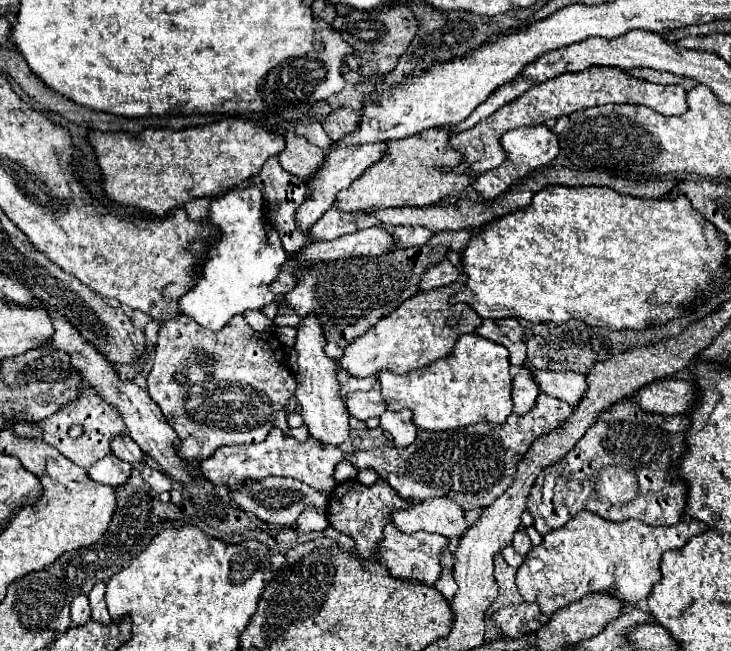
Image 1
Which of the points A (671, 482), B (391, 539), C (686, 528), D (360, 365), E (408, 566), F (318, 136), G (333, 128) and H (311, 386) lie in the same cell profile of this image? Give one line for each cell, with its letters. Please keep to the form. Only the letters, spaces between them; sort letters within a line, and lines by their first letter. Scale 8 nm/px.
A
B E
C
D
F
G
H

